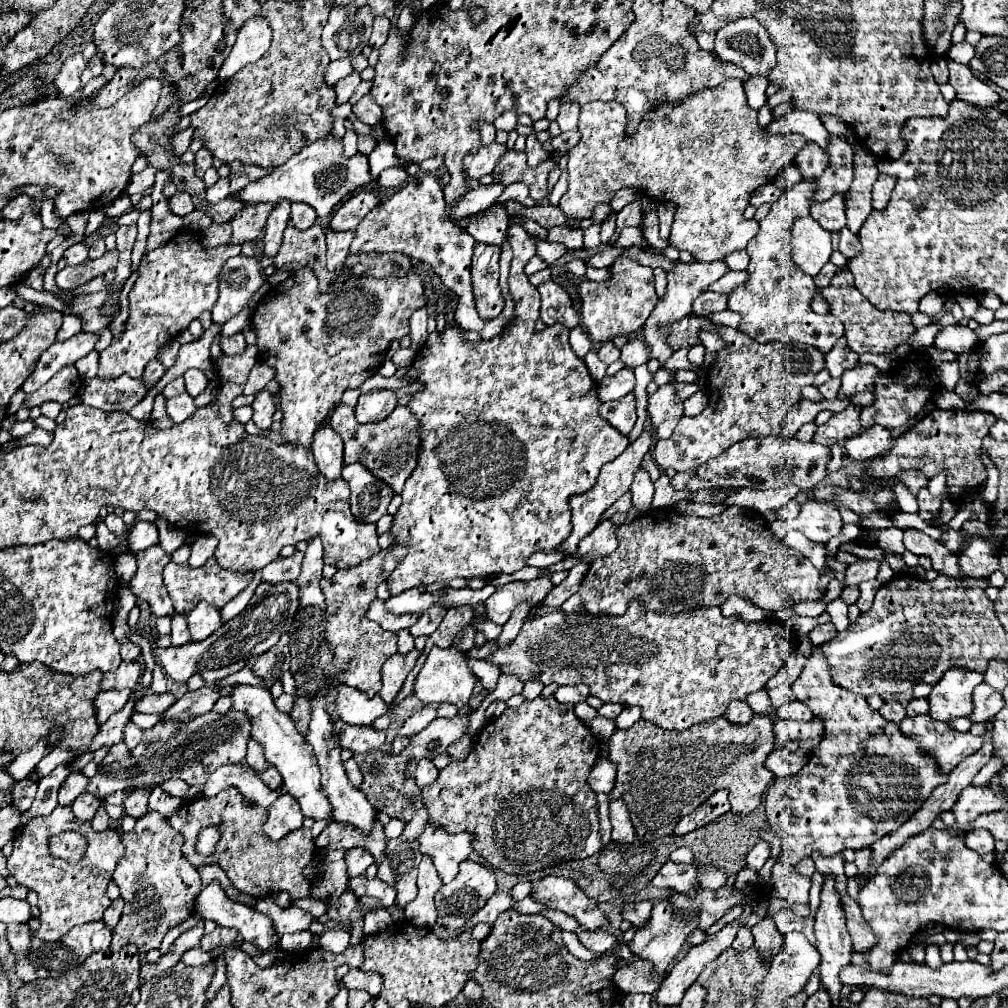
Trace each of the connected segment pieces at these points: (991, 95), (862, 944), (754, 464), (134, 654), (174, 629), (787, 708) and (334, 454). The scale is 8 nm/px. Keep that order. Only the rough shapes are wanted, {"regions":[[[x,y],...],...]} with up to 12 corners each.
{"regions":[[[947,58],[949,84],[957,98],[989,106],[999,94],[965,64]],[[847,920],[855,952],[875,946],[871,930],[857,920]],[[781,436],[747,438],[675,490],[813,488],[829,448]],[[129,642],[121,646],[121,658],[125,662],[139,660],[141,648]],[[187,614],[171,618],[173,646],[187,644]],[[801,702],[783,704],[779,718],[811,720],[809,708]],[[329,424],[311,444],[321,474],[329,480],[343,470],[343,442]]]}

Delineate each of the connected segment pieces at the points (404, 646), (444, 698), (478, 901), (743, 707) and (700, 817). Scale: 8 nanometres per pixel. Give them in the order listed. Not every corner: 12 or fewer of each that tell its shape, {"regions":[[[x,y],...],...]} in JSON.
{"regions":[[[399,630],[397,648],[401,654],[413,650],[413,636],[409,630]],[[433,646],[413,692],[425,704],[469,702],[475,676],[455,646]],[[473,860],[435,894],[437,924],[463,926],[495,892]],[[733,700],[725,718],[735,724],[751,720],[753,710],[743,700]],[[719,790],[673,834],[697,830],[729,810],[727,790]]]}

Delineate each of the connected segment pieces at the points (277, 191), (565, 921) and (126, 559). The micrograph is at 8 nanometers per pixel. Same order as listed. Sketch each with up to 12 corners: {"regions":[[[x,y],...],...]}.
{"regions":[[[329,134],[229,198],[309,204],[329,218],[373,178]],[[557,910],[543,912],[545,918],[553,920],[561,930],[575,932],[577,920]],[[130,553],[116,557],[115,573],[123,584],[131,582],[137,562]]]}

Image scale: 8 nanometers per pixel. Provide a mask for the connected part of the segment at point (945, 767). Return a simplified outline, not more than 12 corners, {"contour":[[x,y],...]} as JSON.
{"contour":[[929,714],[899,728],[949,774],[983,744]]}

